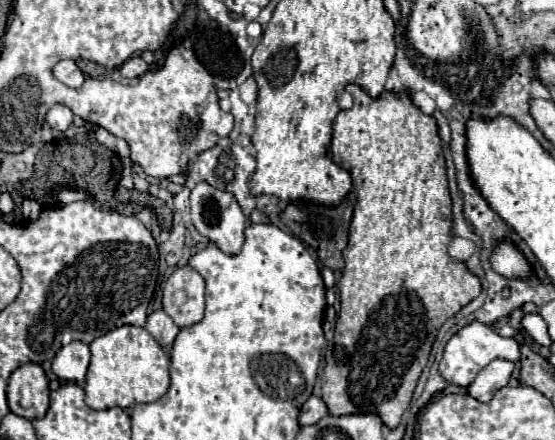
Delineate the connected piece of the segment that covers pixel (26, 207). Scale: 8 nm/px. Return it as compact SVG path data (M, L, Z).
M24 199L24 201L22 201L22 215L24 215L26 219L38 219L40 209L42 209L42 207L40 207L34 199Z

